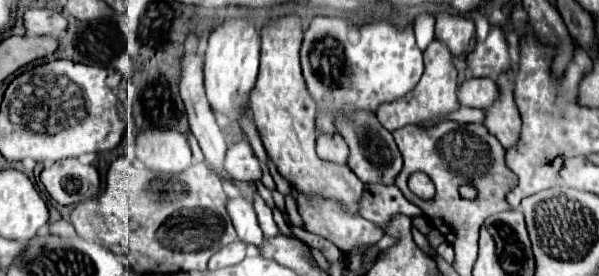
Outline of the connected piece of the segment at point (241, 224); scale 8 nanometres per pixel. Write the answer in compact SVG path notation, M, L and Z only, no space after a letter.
M243 195L231 197L227 201L227 213L229 213L241 241L245 241L247 245L253 245L253 247L263 247L265 239L263 239L261 227L257 223L257 215L255 215L251 199L247 199Z

